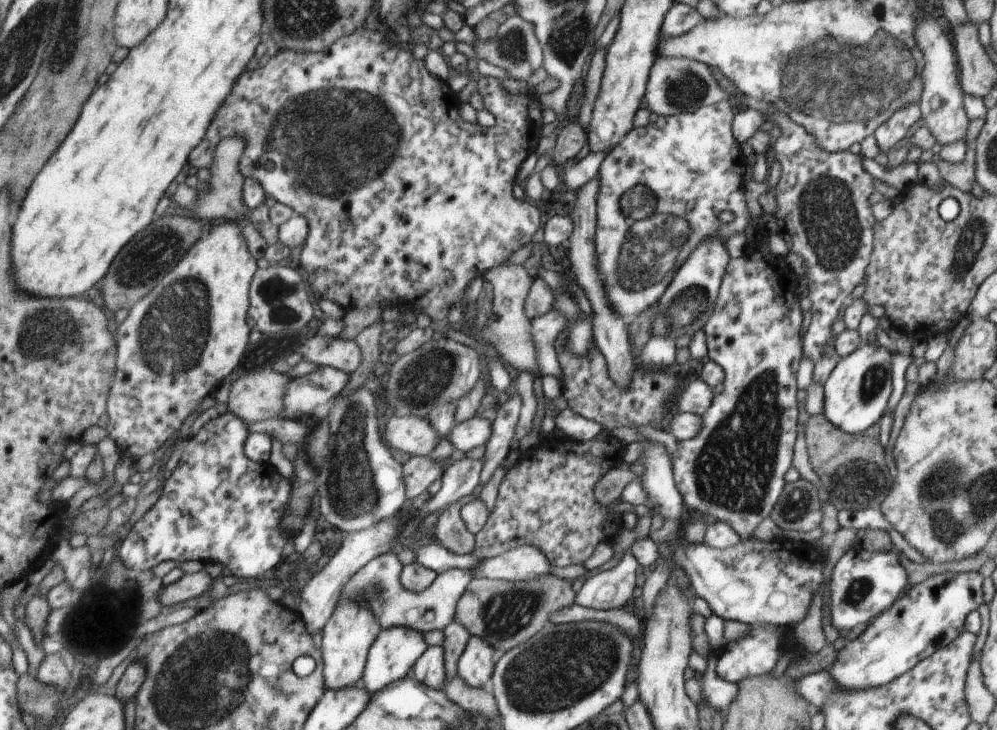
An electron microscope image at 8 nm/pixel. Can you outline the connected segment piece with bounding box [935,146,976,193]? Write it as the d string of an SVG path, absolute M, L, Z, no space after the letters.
M973 146L964 150L964 156L960 163L950 163L939 159L936 163L943 181L953 185L959 191L970 193L971 184L974 181L974 165L976 152Z

